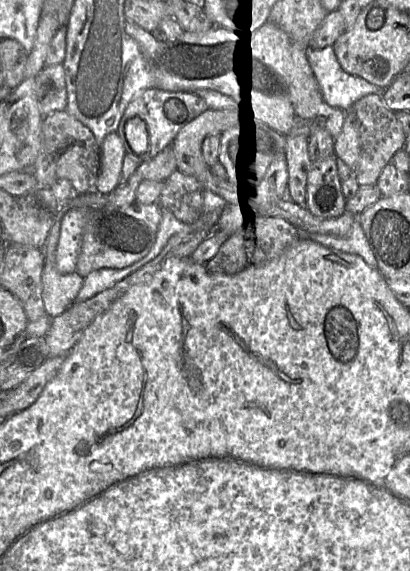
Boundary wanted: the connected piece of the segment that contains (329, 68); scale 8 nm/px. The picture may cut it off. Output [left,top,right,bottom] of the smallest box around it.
[308,46,382,111]

